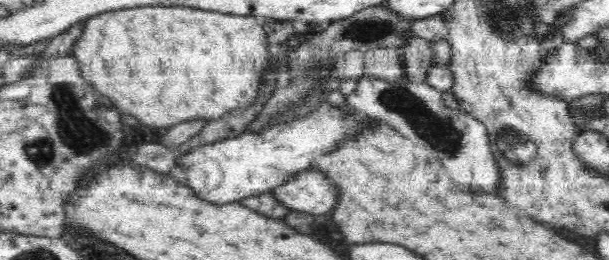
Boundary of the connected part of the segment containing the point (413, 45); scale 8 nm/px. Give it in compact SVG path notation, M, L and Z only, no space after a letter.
M421 37L410 38L404 45L404 67L405 77L414 82L425 82L427 71L432 67L433 53L430 45L432 41Z

